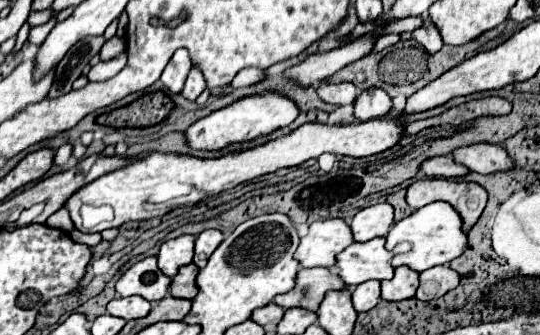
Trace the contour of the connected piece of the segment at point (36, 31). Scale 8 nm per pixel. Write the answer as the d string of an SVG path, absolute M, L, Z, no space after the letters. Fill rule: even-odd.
M52 17L45 24L30 29L28 40L31 44L39 46L47 37L51 29L56 25L57 18Z

